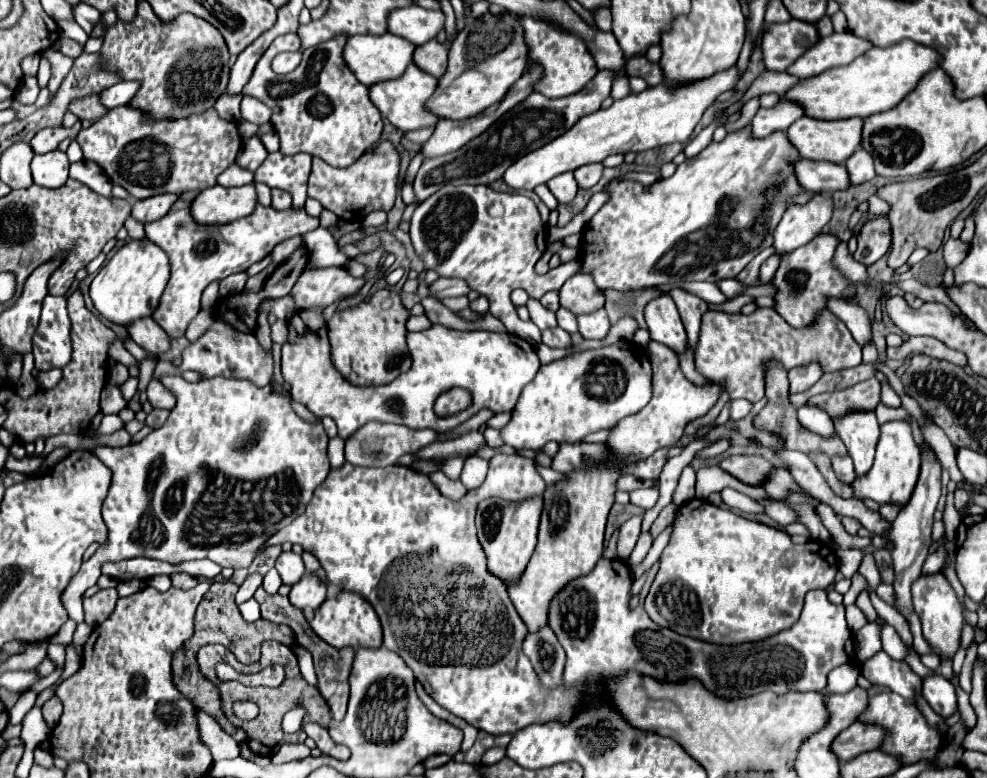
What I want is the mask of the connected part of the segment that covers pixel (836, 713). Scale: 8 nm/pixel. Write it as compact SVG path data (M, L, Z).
M856 687L846 695L824 695L824 699L828 699L828 711L832 711L832 719L830 725L820 731L820 735L838 735L868 709L868 695L862 687Z

